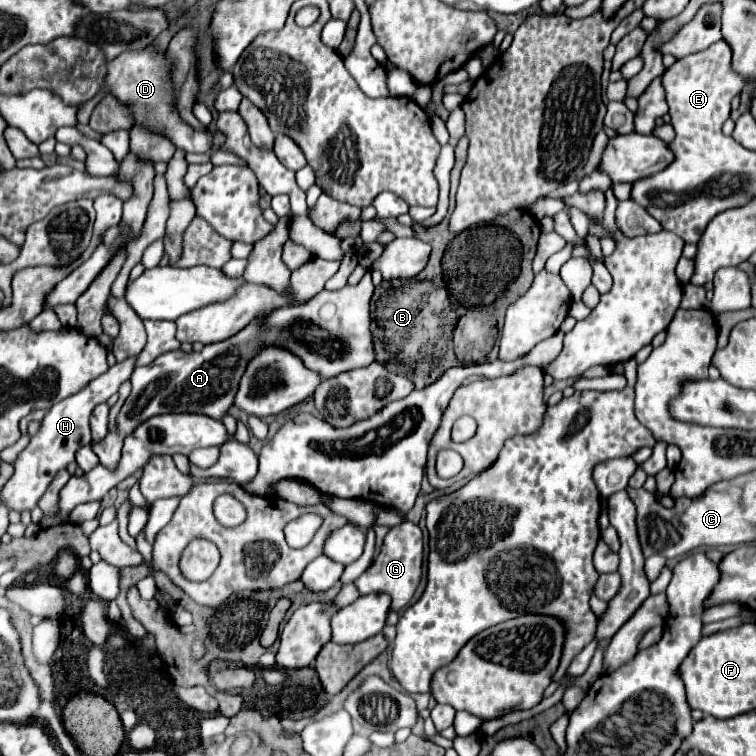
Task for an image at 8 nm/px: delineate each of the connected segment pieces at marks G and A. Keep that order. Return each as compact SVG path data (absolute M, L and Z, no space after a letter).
M403 521L401 525L391 527L391 531L385 535L385 543L381 547L381 553L373 559L371 567L357 579L357 589L361 595L369 593L389 593L393 599L391 609L403 609L409 605L415 589L421 581L421 569L423 567L423 533L415 523Z
M371 271L357 285L345 285L339 291L321 291L313 299L295 307L275 309L265 323L251 323L235 337L203 347L199 353L183 353L181 349L159 355L151 365L137 367L131 375L133 391L125 399L115 429L105 439L91 443L103 465L115 469L121 457L123 441L135 427L153 415L161 413L203 413L221 419L233 405L239 379L251 351L259 345L283 345L303 359L309 369L323 373L323 377L337 377L339 373L369 367L375 361L375 345L371 335L371 297L373 297Z

